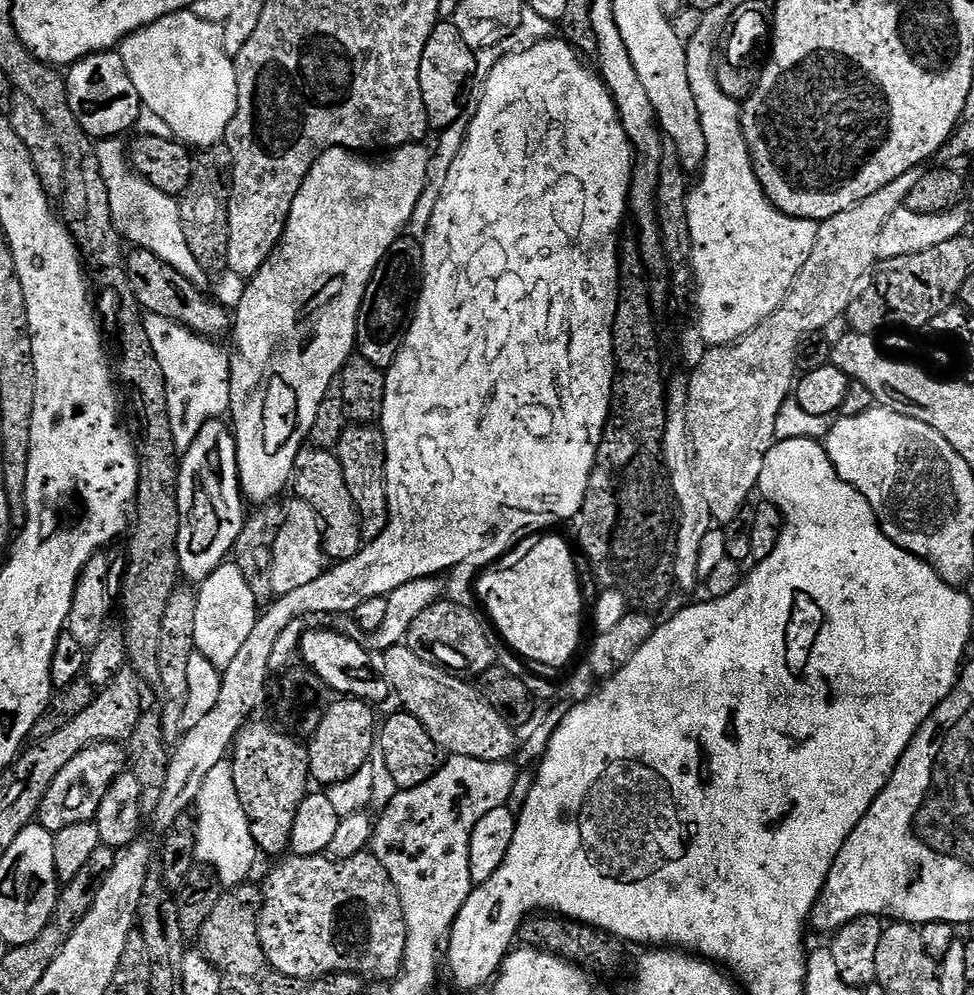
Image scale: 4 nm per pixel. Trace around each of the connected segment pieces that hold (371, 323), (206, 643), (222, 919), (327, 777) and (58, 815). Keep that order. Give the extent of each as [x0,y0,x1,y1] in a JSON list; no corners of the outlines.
[[356,234,424,370],[195,562,260,670],[199,882,267,979],[307,698,378,786],[38,742,126,834]]

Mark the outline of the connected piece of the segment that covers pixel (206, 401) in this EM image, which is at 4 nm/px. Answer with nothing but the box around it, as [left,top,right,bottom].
[147,315,232,454]

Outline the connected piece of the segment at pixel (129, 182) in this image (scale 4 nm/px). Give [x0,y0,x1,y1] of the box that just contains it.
[96,138,180,246]

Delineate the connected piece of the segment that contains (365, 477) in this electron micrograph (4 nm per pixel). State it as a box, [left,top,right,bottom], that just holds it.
[334,423,388,541]

